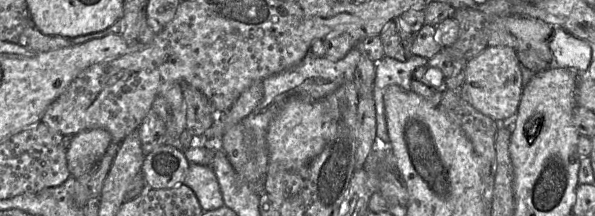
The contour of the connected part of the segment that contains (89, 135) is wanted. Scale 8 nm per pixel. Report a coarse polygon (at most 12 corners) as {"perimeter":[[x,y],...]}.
{"perimeter":[[102,128],[74,135],[67,167],[76,179],[89,173],[112,142]]}

